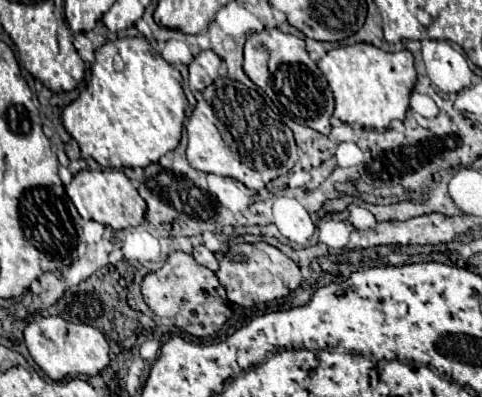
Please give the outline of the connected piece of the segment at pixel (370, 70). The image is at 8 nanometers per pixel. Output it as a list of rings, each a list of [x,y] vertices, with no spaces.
[[[367,42],[339,46],[329,50],[319,68],[329,82],[335,98],[335,112],[347,124],[361,124],[365,128],[387,128],[391,120],[403,120],[409,108],[409,96],[415,86],[413,54],[409,50],[383,52]]]

